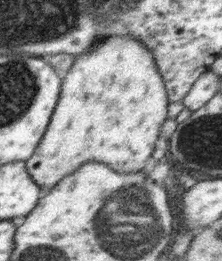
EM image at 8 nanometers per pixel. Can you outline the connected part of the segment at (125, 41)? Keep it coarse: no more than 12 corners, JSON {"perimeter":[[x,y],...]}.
{"perimeter":[[152,49],[77,56],[26,161],[44,193],[89,162],[141,172],[170,102]]}

